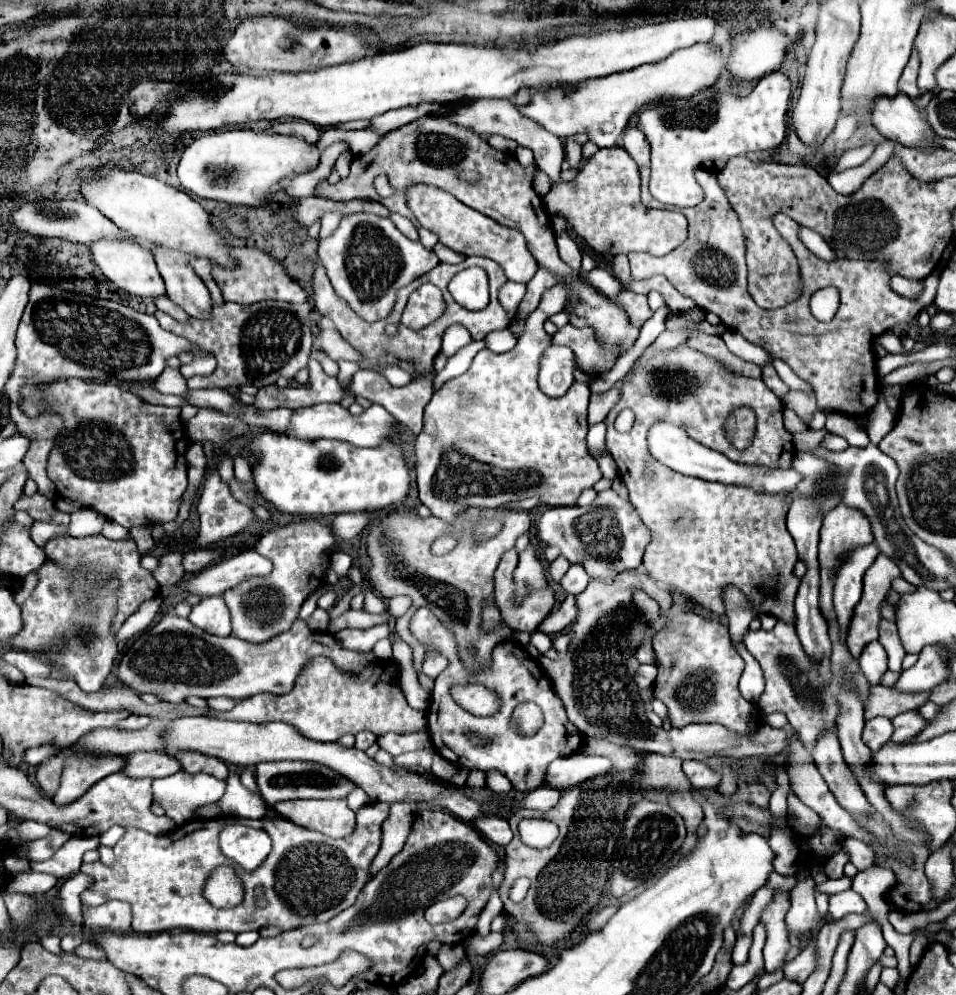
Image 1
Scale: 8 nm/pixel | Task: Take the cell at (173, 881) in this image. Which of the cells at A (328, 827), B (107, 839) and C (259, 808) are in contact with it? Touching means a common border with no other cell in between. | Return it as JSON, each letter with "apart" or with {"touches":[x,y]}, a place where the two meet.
{"A":{"touches":[318,830]},"B":{"touches":[120,838]},"C":{"touches":[243,816]}}

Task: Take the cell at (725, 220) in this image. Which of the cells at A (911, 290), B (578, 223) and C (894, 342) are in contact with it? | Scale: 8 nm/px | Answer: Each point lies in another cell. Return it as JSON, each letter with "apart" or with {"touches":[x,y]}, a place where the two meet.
{"A":{"touches":[900,294]},"B":{"touches":[670,250]},"C":{"touches":[878,336]}}

